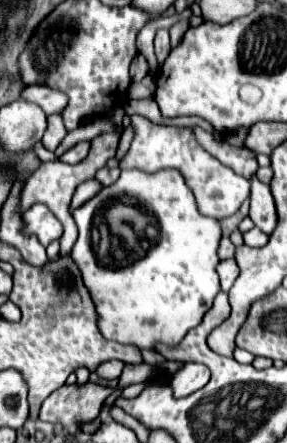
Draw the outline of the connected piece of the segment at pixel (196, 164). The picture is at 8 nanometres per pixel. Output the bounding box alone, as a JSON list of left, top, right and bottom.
[119,116,249,218]

